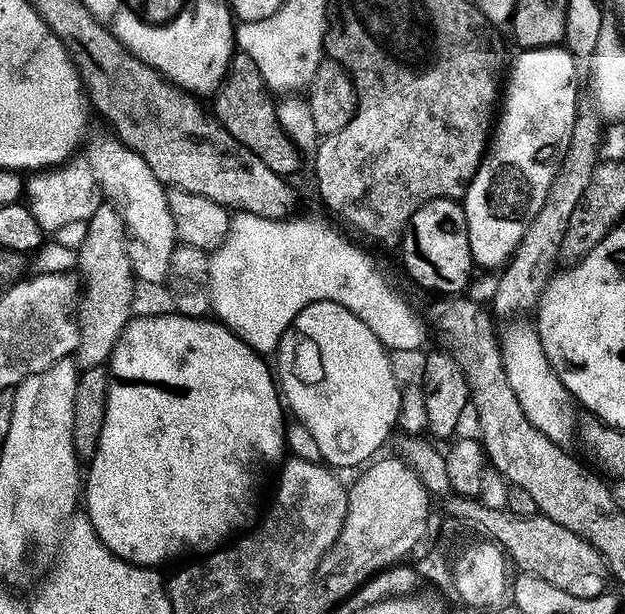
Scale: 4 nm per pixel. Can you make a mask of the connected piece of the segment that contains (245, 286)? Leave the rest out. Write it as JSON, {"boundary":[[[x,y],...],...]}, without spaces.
{"boundary":[[[240,212],[231,217],[228,236],[222,246],[211,253],[212,312],[215,319],[241,336],[256,352],[272,354],[279,349],[284,332],[306,306],[319,300],[338,302],[350,310],[383,342],[385,348],[396,352],[412,352],[424,344],[428,328],[424,320],[404,301],[404,296],[376,269],[376,264],[356,244],[351,244],[340,232],[322,224],[312,216],[296,216],[271,220]]]}

